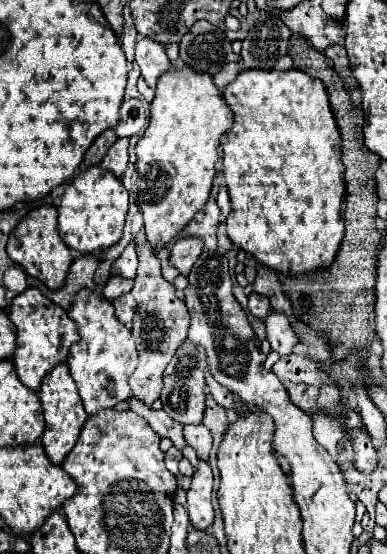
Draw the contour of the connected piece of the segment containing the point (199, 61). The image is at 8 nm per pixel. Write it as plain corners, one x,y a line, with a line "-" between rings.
205,20
195,22
193,30
189,30
181,44
181,60
191,66
195,72
217,74
227,62
239,60
237,54
231,50
231,42
223,32

